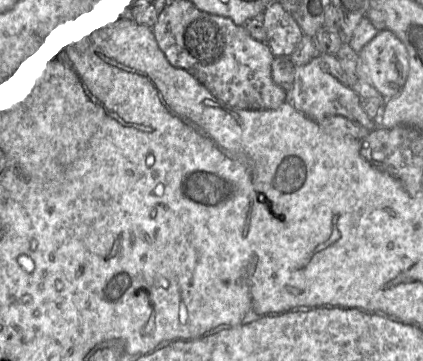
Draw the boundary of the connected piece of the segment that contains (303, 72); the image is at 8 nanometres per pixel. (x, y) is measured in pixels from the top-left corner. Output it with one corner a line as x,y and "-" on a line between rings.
318,55
309,63
295,67
294,81
291,89
287,92
286,99
287,103
314,121
339,115
371,132
379,126
374,119
368,117
361,107
360,101
360,96
352,88
340,83
327,71
327,66

